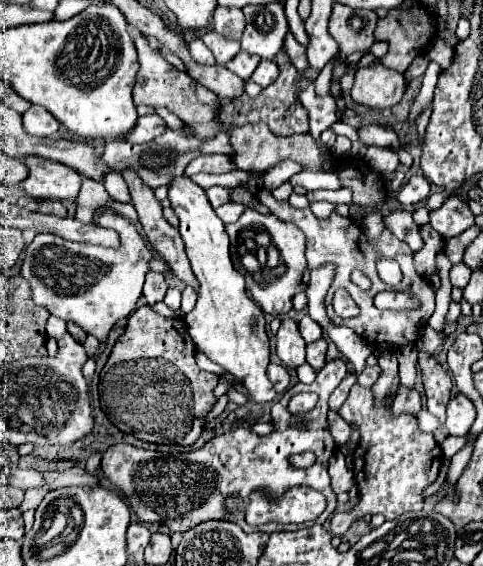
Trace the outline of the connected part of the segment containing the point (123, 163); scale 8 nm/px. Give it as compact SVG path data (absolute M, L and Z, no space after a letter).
M185 125L179 131L167 129L161 137L153 139L151 143L143 143L143 145L133 145L133 143L127 143L127 141L107 141L105 151L103 151L103 161L111 169L115 169L117 173L121 173L123 169L133 169L135 173L139 173L139 177L149 187L159 187L159 185L165 185L165 183L173 181L177 175L183 175L183 171L185 171L185 167L189 165L191 159L195 159L199 155L213 155L213 153L223 153L223 155L229 155L229 157L235 155L235 151L231 147L231 141L229 141L229 133L219 131L211 139L197 139L195 133Z

